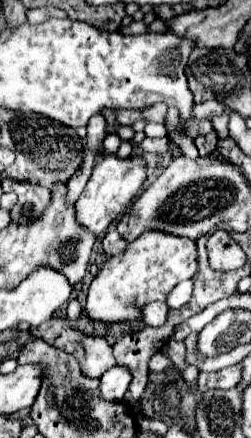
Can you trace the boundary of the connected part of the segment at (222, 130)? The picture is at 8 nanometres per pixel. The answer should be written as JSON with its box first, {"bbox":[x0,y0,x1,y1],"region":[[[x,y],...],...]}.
{"bbox":[212,111,229,139],"region":[[[229,111],[223,113],[223,115],[212,117],[212,124],[220,139],[227,138],[229,136],[228,123],[229,123]]]}

